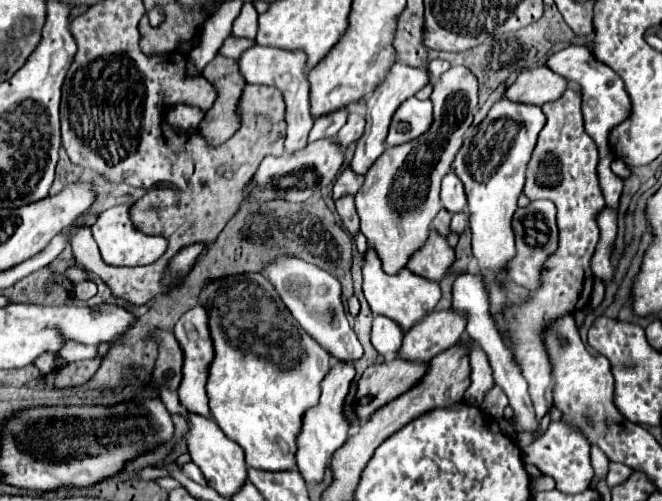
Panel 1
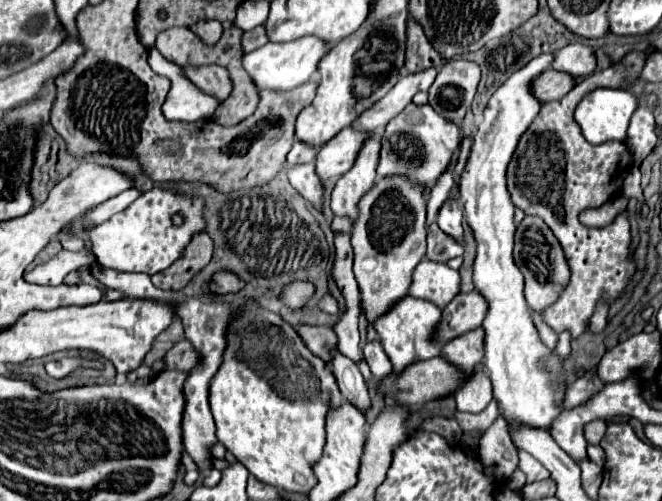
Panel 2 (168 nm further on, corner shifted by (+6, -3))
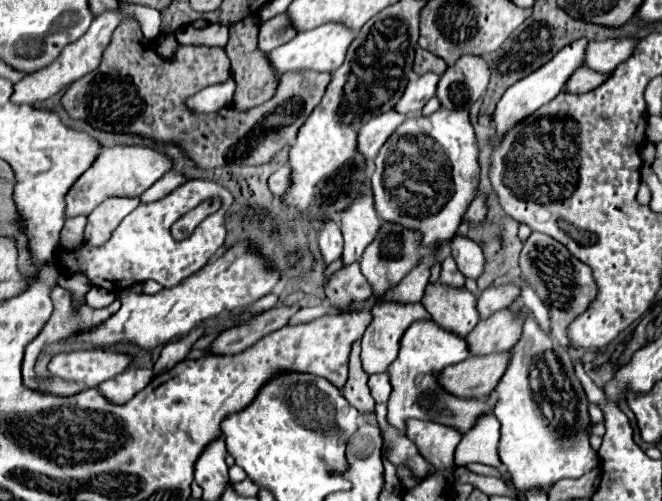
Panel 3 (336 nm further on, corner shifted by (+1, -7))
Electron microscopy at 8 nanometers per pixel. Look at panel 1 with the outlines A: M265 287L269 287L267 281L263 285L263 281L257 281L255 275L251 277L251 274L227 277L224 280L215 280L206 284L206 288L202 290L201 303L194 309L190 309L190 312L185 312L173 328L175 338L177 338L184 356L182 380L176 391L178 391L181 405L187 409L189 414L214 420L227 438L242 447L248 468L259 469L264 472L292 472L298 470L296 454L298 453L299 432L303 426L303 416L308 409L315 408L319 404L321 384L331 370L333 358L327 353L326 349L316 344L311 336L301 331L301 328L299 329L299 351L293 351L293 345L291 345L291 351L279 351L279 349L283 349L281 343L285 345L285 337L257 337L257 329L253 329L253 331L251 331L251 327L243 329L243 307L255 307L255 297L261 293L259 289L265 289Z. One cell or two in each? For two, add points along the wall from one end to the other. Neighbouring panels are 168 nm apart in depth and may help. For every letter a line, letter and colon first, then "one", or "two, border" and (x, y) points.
A: two, border (201, 303), (206, 310), (214, 353), (205, 384), (212, 418)

